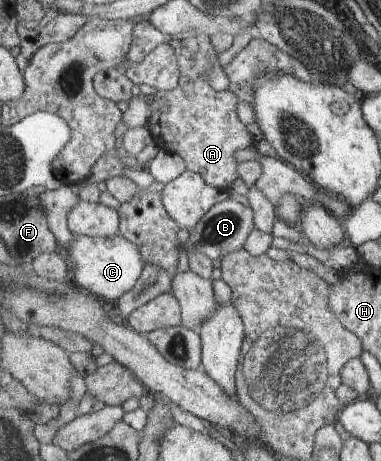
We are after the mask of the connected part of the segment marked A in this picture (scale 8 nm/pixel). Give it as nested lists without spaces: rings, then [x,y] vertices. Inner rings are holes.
[[[203,33],[185,34],[184,38],[176,38],[176,42],[188,46],[182,50],[179,55],[178,67],[178,86],[170,91],[158,90],[156,94],[146,97],[152,106],[151,118],[148,123],[150,135],[155,143],[166,151],[170,151],[179,155],[187,167],[187,171],[199,173],[205,182],[218,188],[222,192],[226,192],[238,178],[239,164],[236,160],[236,152],[238,150],[248,150],[255,146],[255,138],[248,132],[247,126],[240,122],[238,114],[236,114],[236,104],[239,99],[231,91],[216,92],[214,86],[210,84],[208,79],[208,71],[211,70],[213,63],[218,64],[219,53],[211,42],[211,37]]]

